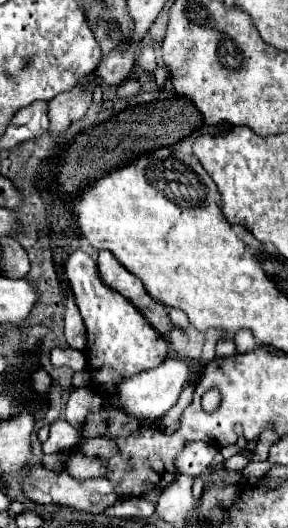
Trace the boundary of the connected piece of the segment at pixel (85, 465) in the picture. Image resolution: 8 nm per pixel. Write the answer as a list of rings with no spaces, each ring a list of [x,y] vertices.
[[[73,451],[67,459],[67,473],[77,479],[101,477],[105,475],[105,471],[107,471],[105,461],[99,461],[95,457],[85,457],[81,451]]]

